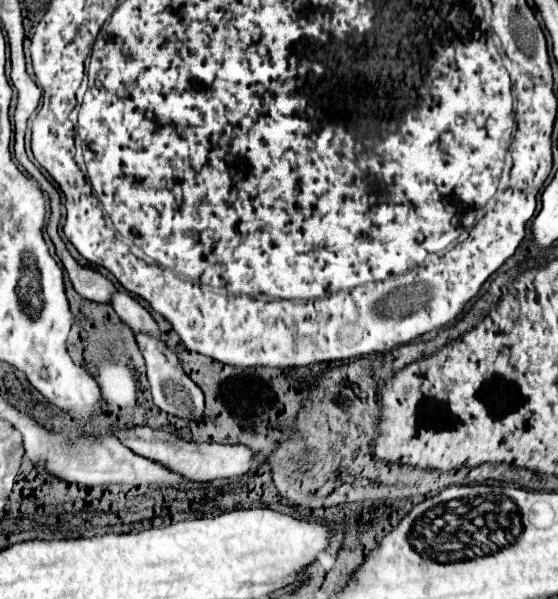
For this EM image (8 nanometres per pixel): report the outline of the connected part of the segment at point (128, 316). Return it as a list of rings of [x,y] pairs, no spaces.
[[[116,291],[112,293],[110,299],[114,311],[118,313],[118,317],[136,333],[136,331],[148,331],[152,335],[158,333],[158,325],[152,319],[152,315],[138,303],[136,297],[128,295],[126,291]]]

